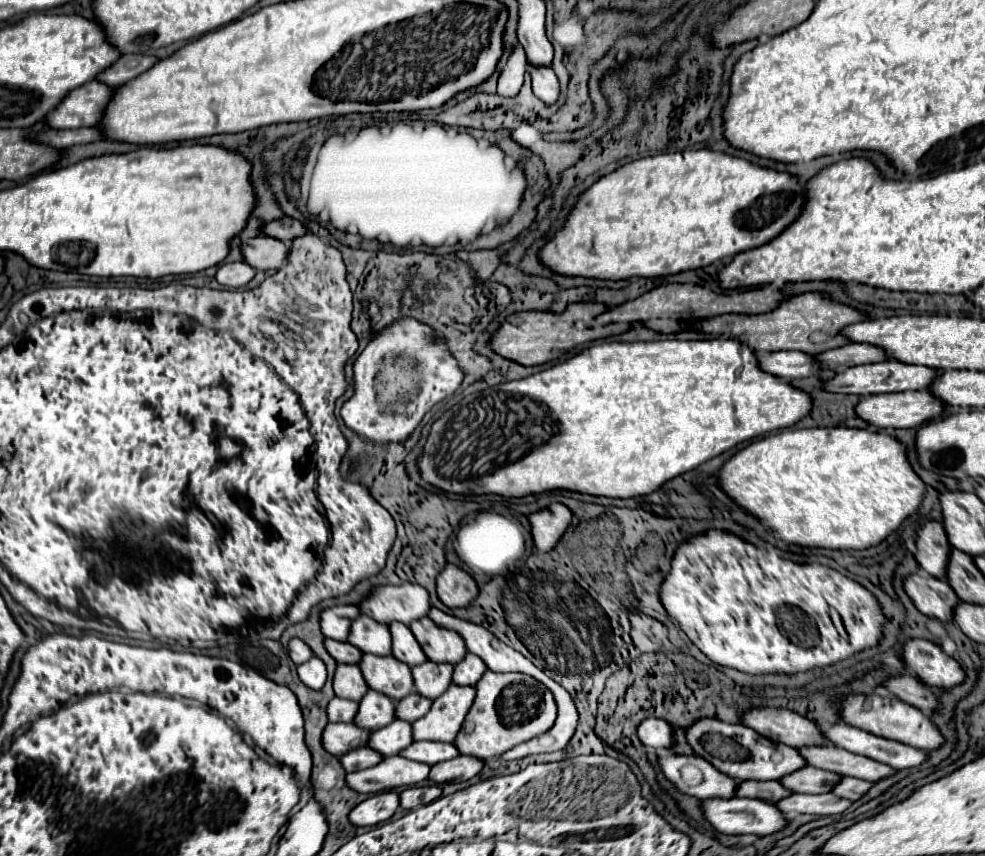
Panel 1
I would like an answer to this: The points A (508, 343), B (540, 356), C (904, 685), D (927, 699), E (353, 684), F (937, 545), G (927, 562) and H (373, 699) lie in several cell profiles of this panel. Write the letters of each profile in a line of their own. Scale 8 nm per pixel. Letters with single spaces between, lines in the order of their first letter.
A B
C D
E
F G
H

